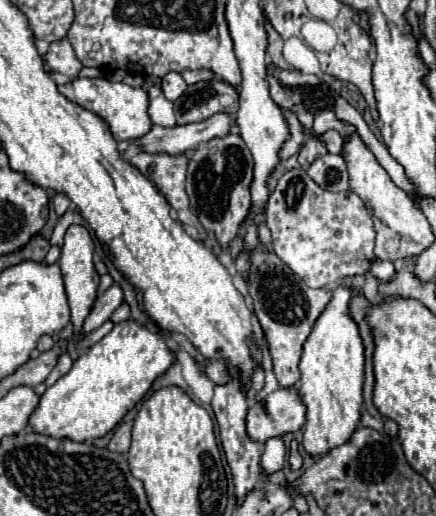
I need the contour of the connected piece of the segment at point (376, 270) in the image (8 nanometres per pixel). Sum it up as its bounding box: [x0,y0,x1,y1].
[370,261,394,279]

